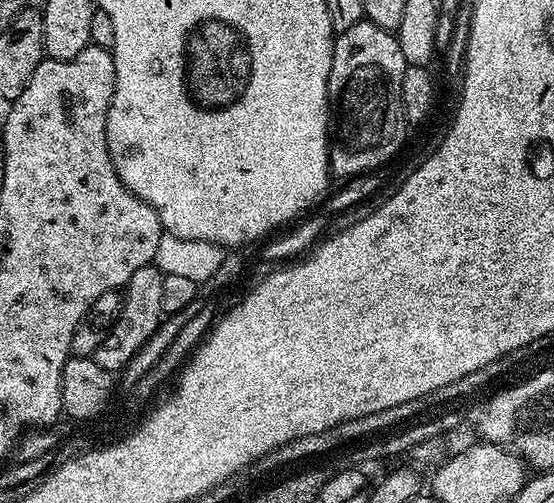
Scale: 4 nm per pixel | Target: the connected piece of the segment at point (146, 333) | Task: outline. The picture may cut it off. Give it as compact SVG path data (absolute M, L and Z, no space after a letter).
M149 265L138 269L138 273L134 273L134 277L130 277L128 284L122 288L124 300L120 303L120 316L113 321L109 331L103 332L94 356L96 363L102 365L102 369L113 373L122 372L127 363L135 357L135 354L142 350L146 343L155 336L156 331L161 330L160 319L165 318L162 309L164 276L156 266Z

